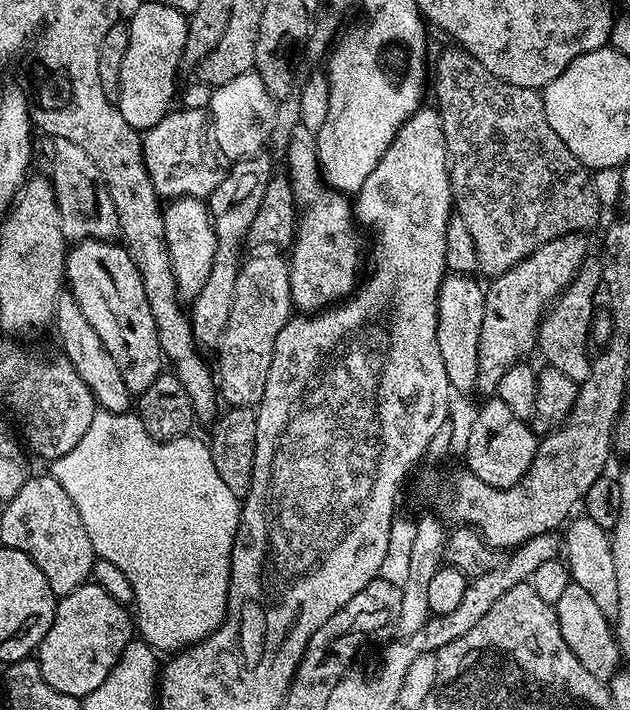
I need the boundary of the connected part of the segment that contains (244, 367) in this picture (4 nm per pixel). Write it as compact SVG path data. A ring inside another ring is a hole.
M261 247L252 253L237 271L230 318L218 345L218 392L223 403L225 400L225 405L233 408L259 405L266 390L276 339L294 312L285 253L275 247Z

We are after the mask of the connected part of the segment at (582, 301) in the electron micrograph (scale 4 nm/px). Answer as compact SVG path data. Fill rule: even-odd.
M585 262L572 277L571 284L561 291L554 303L543 313L538 333L538 352L545 356L547 367L562 370L566 378L583 382L592 372L588 356L588 335L592 332L592 311L596 308L596 291L602 288L602 268L599 263Z

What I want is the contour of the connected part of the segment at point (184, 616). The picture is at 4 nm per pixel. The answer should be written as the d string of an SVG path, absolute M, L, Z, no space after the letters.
M98 410L94 414L94 422L90 422L90 430L86 430L86 434L82 434L82 442L78 442L78 446L74 446L74 450L70 450L70 454L62 454L62 458L51 461L50 474L55 480L60 483L62 490L66 490L66 494L70 494L70 498L74 502L74 506L78 510L78 514L82 518L82 526L86 526L86 534L90 534L90 542L94 546L97 557L101 561L104 560L108 564L113 564L122 575L128 579L128 584L132 587L132 596L136 599L136 612L134 608L134 628L138 633L139 639L144 643L149 644L150 647L155 648L157 653L175 654L185 648L191 648L192 645L198 643L199 640L204 640L220 623L224 620L224 615L228 612L228 587L230 586L230 574L232 573L232 547L234 546L234 538L236 537L236 531L240 525L240 509L242 507L241 497L234 494L234 490L230 490L230 486L226 486L226 482L222 482L222 478L218 475L218 470L214 466L214 458L212 457L211 447L207 443L204 444L200 440L195 440L195 435L189 434L186 436L179 436L177 440L156 440L146 430L146 426L140 421L139 415L133 414L131 411L127 412L105 412Z

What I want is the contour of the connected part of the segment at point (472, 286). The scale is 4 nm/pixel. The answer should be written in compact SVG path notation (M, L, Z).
M448 274L440 289L438 301L438 354L442 354L442 366L446 366L446 378L457 393L477 387L478 338L482 334L482 310L485 289L468 274Z

